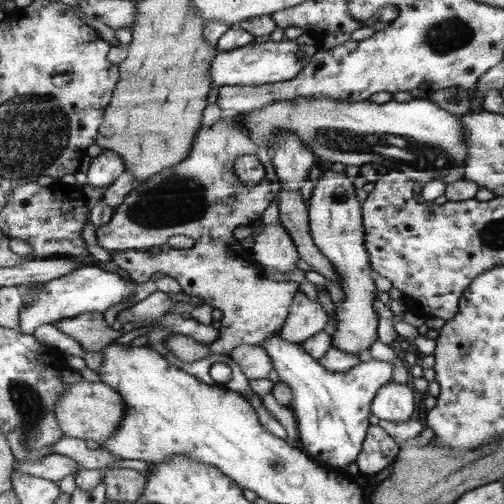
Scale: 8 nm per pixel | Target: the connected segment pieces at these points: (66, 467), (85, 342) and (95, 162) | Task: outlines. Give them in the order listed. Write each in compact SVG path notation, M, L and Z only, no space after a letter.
M51 454L42 460L21 460L16 463L15 469L59 483L68 474L77 472L82 468L76 460L69 456Z
M87 312L72 318L58 319L53 325L81 344L87 352L101 352L120 332L108 326L102 312Z
M104 149L91 160L86 170L88 184L96 188L108 189L126 170L125 162L116 152Z

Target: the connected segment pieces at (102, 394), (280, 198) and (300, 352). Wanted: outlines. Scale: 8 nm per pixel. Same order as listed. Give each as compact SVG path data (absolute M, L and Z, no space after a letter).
M79 381L66 388L55 406L57 419L65 436L81 438L85 441L105 442L117 432L125 418L125 398L120 396L110 385L102 381Z
M281 188L276 199L280 209L281 223L289 232L301 260L308 263L311 270L334 282L339 276L332 262L318 250L312 240L309 210L306 209L301 192L288 192Z
M279 334L271 336L265 344L262 344L262 347L271 356L280 381L284 382L294 394L291 410L297 422L297 444L314 460L319 460L319 463L335 470L347 470L347 466L364 450L365 436L370 427L368 422L370 406L378 390L381 390L386 382L392 381L392 372L394 372L392 363L366 357L360 364L346 372L334 372L306 352L301 345L286 342Z

